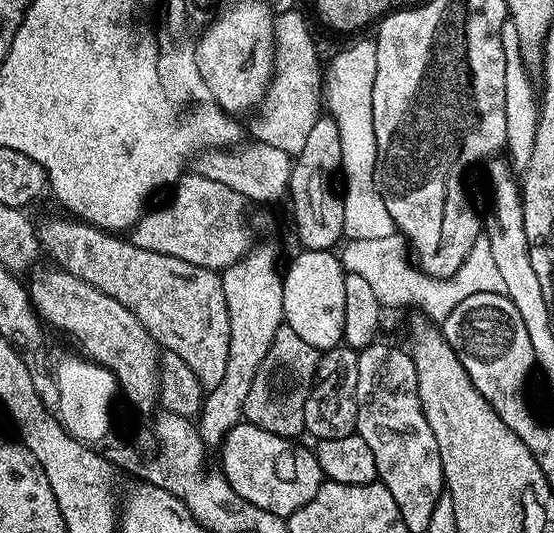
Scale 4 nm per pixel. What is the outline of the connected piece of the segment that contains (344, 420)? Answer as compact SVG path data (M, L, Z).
M347 345L339 347L331 347L329 351L321 354L318 365L316 366L316 379L312 382L310 393L306 397L306 405L304 406L304 430L310 436L313 435L313 440L319 441L322 439L333 439L334 437L350 437L357 434L356 432L356 390L358 389L358 354Z

